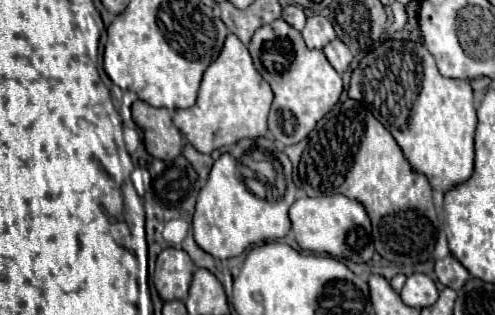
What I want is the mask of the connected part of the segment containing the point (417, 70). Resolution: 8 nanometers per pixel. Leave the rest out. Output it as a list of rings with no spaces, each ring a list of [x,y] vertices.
[[[398,40],[382,42],[366,54],[352,72],[348,94],[358,102],[366,100],[370,112],[402,148],[412,170],[424,174],[434,190],[444,194],[472,176],[476,130],[472,88],[468,80],[440,76],[424,44]]]

